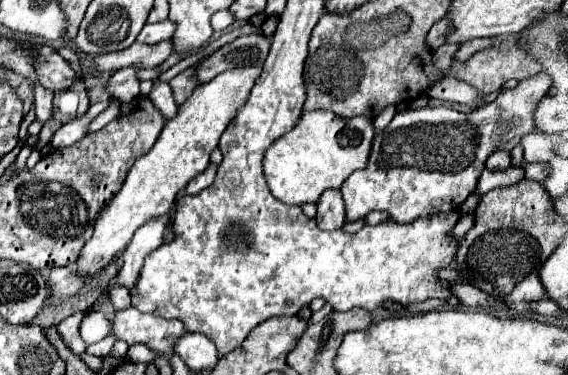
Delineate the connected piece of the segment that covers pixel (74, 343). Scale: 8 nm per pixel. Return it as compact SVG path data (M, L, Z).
M78 311L78 313L70 315L68 319L64 319L64 321L58 325L58 333L68 341L70 349L72 349L78 357L84 355L84 351L86 351L86 347L84 347L84 343L82 343L82 339L80 339L80 323L82 323L82 319L84 319L84 311Z

